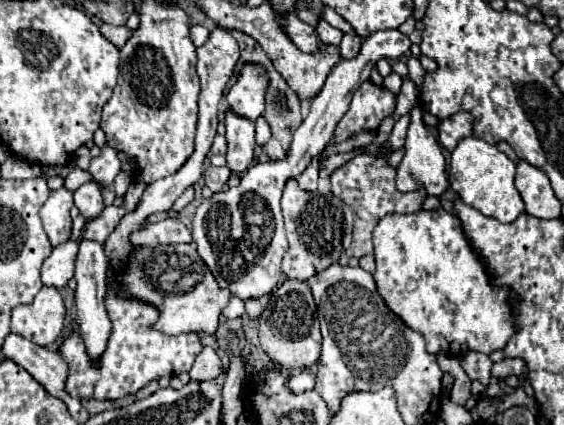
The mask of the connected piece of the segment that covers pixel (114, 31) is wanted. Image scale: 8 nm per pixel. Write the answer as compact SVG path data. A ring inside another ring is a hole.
M103 24L101 26L101 34L111 42L111 44L115 44L117 48L121 48L125 42L127 42L127 38L133 34L127 26L113 26L113 24Z

